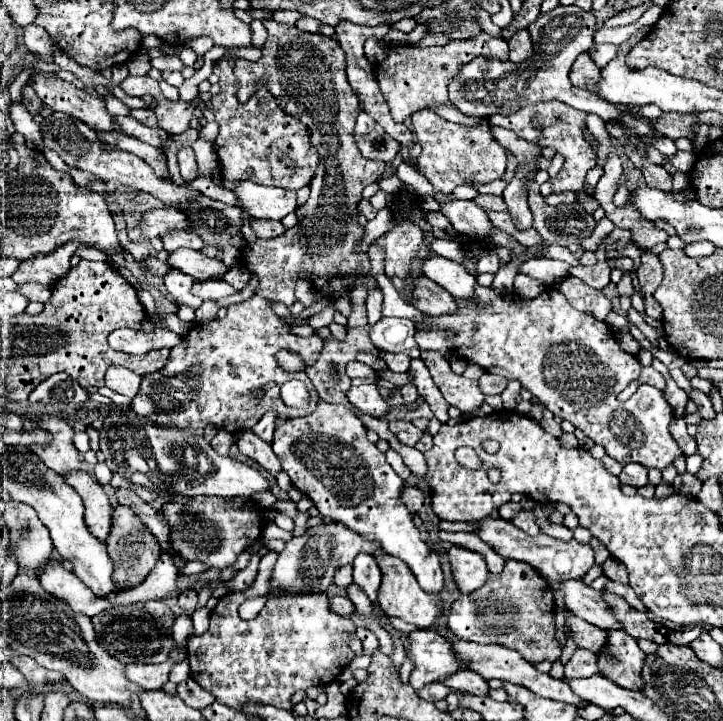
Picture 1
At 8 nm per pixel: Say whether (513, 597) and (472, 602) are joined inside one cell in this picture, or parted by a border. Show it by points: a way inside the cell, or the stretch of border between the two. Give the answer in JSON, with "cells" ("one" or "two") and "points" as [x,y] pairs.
{"cells":"one","points":[[494,603]]}

